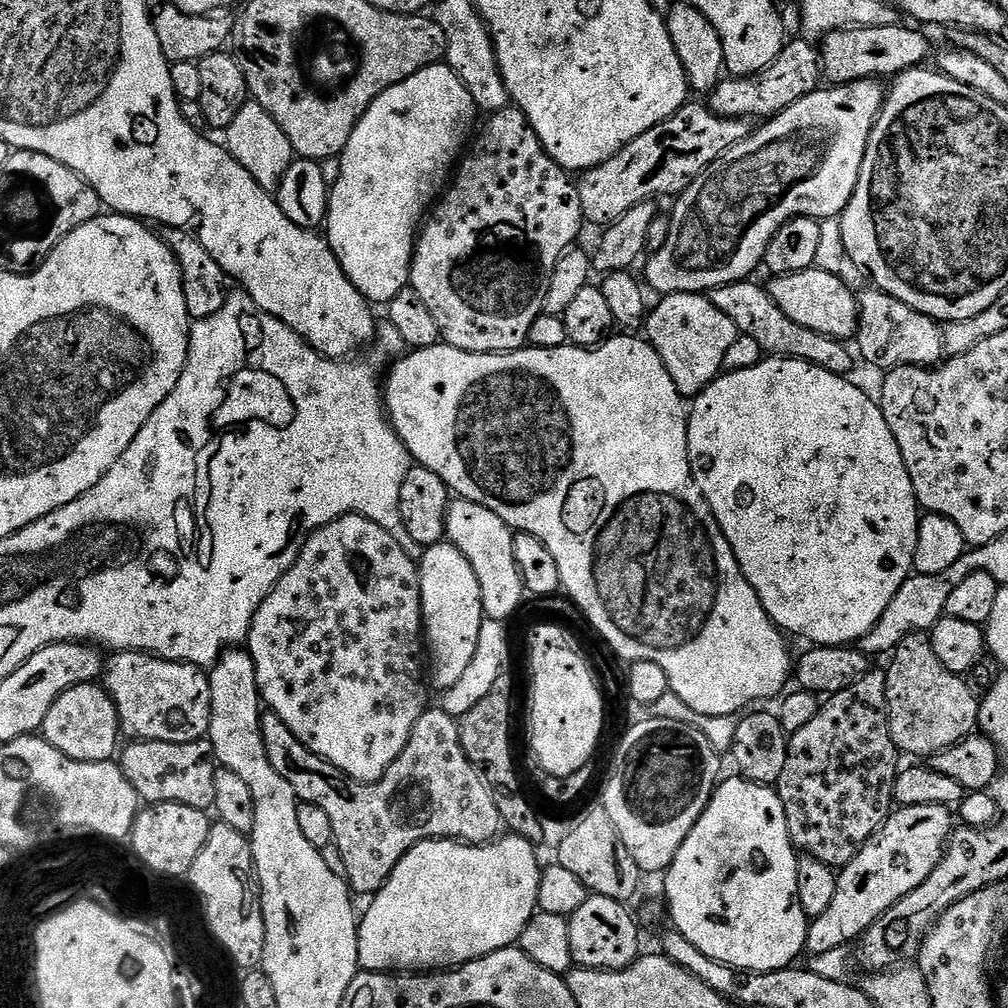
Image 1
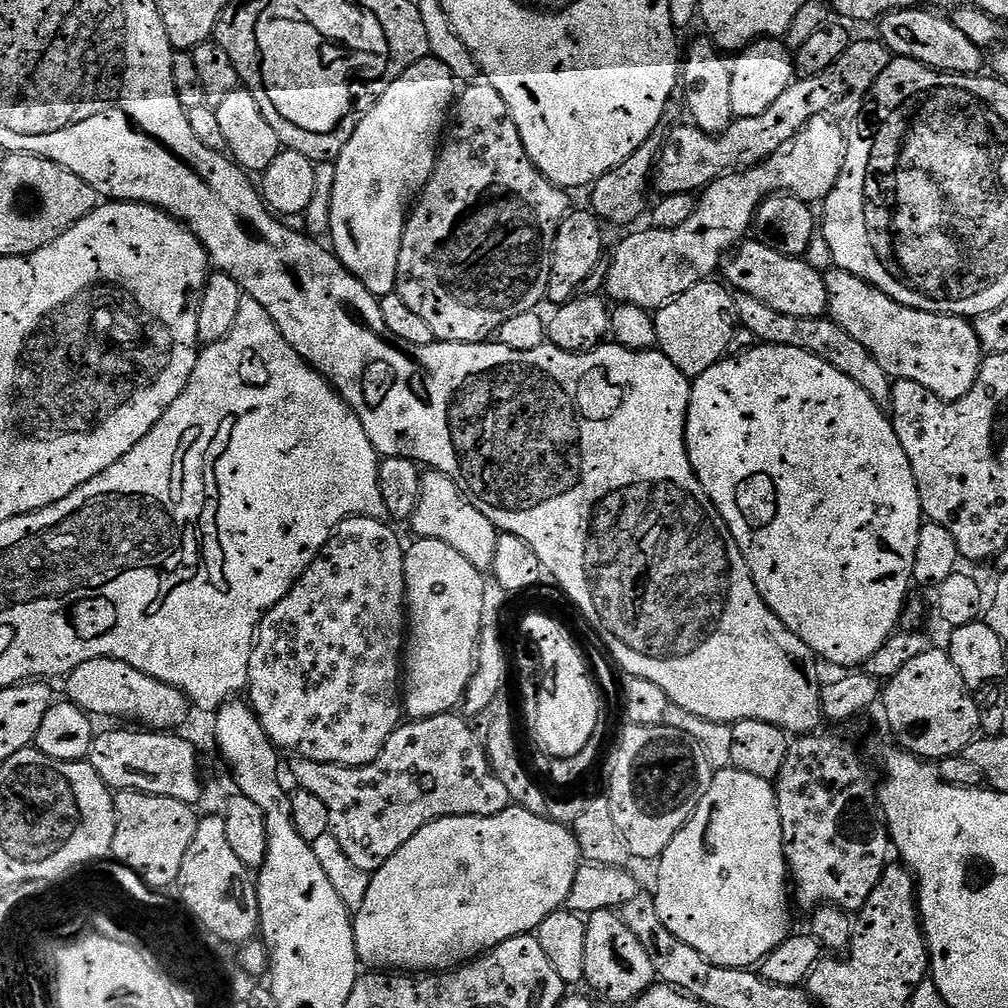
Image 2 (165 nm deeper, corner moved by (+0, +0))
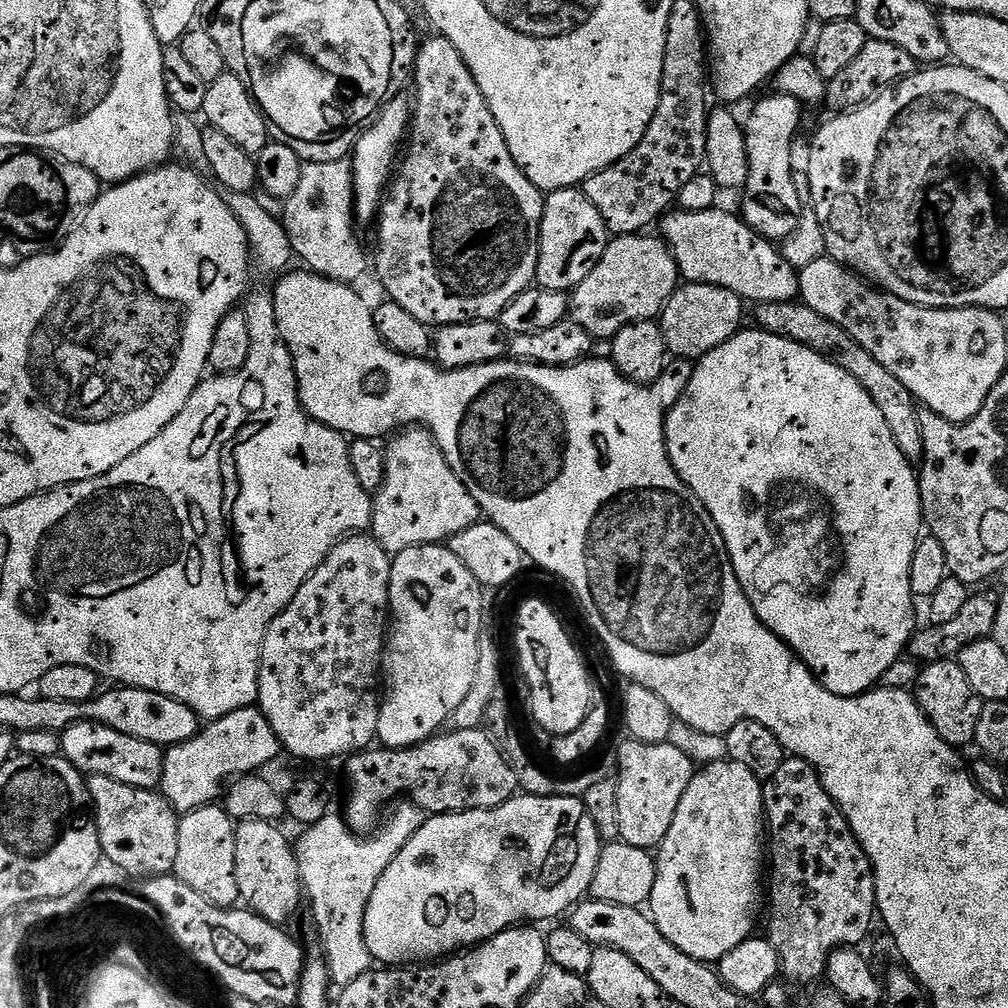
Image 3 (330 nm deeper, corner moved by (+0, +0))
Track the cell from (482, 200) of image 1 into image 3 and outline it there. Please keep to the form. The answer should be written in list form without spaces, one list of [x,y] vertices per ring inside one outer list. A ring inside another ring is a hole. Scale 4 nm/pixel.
[[[432,34],[428,41],[421,43],[416,49],[416,66],[414,69],[414,88],[416,84],[416,100],[412,104],[412,118],[410,131],[406,137],[406,151],[399,161],[394,172],[394,179],[389,183],[384,201],[380,204],[380,214],[375,221],[376,228],[376,260],[374,256],[374,272],[380,279],[380,284],[385,288],[387,299],[398,302],[402,310],[414,314],[424,324],[429,326],[443,326],[449,324],[470,323],[474,320],[493,320],[499,317],[501,310],[510,306],[518,294],[533,287],[538,270],[538,246],[540,245],[540,227],[544,213],[545,193],[540,191],[530,178],[526,178],[524,169],[514,162],[510,154],[510,146],[482,94],[478,90],[478,82],[474,74],[466,66],[462,54],[439,34]]]

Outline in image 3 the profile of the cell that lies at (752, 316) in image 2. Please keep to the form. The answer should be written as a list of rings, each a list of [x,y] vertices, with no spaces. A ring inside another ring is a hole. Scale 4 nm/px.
[[[796,300],[758,304],[755,305],[754,311],[755,327],[759,331],[798,342],[818,354],[827,356],[839,368],[849,372],[862,386],[862,390],[866,390],[866,394],[874,398],[874,406],[882,410],[882,418],[886,418],[886,426],[890,426],[890,434],[894,442],[898,442],[898,450],[902,450],[907,460],[919,462],[924,459],[922,430],[918,426],[920,412],[917,401],[910,394],[910,390],[906,390],[906,386],[902,386],[902,382],[898,382],[898,378],[894,378],[894,374],[890,374],[890,370],[886,370],[886,366],[882,366],[878,358],[862,350],[862,346],[858,346],[858,342],[854,342],[854,338],[850,338],[846,330],[842,330],[834,322],[822,318],[822,314],[810,310],[810,306]]]

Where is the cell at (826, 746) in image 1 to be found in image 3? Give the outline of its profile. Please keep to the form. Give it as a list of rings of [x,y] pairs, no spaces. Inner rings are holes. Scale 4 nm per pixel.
[[[786,758],[778,771],[763,781],[766,852],[772,856],[772,877],[766,880],[766,938],[780,959],[780,976],[789,985],[812,984],[825,979],[826,962],[832,952],[860,946],[872,928],[876,911],[876,879],[872,863],[862,850],[852,827],[822,786],[812,765]]]

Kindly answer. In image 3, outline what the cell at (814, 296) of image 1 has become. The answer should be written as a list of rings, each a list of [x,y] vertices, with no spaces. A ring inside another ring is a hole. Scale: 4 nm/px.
[[[722,208],[697,212],[672,210],[659,221],[659,235],[672,252],[681,277],[693,284],[725,288],[741,301],[752,300],[753,305],[796,300],[800,294],[800,278],[797,269],[786,262],[781,249],[759,236],[739,215],[731,216]]]

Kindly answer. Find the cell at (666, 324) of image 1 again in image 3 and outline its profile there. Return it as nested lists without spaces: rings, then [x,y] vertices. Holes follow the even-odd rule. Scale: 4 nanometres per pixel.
[[[685,283],[665,304],[658,317],[658,323],[664,335],[664,345],[673,357],[689,362],[699,361],[707,352],[713,352],[722,346],[731,336],[741,331],[740,319],[744,316],[745,305],[740,297],[730,290],[713,284]]]

